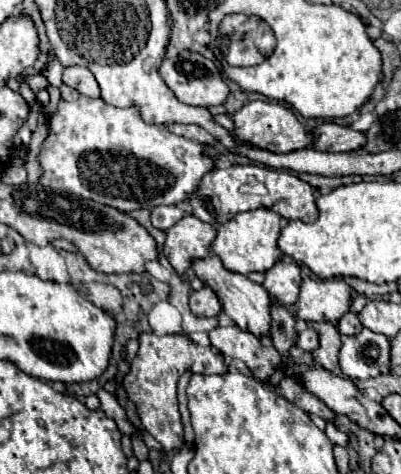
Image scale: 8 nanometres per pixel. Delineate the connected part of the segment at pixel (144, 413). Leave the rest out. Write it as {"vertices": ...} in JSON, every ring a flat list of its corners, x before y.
{"vertices":[[141,333,137,357,131,361,129,373,123,377,127,397,135,403,141,425,165,447,165,451,179,451,183,447,183,423,177,401,177,381,185,373,225,373,227,367,219,353,207,345,201,347,189,335,155,335]]}

